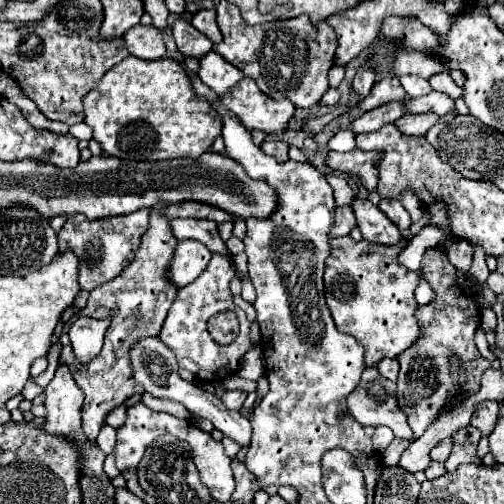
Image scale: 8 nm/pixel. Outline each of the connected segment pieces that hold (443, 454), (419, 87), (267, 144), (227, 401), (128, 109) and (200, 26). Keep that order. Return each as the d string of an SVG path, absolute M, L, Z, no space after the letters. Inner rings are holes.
M446 437L446 439L442 439L442 441L430 451L430 459L432 459L432 461L440 461L440 463L444 463L446 457L450 457L450 449L452 449L452 445L450 445L450 437Z
M404 75L404 77L400 77L400 83L410 97L424 97L426 93L432 91L430 83L422 77L416 77L416 75Z
M266 139L260 149L266 153L266 155L272 155L278 163L284 163L288 159L288 143L286 141L280 141L280 139Z
M228 391L222 397L222 401L224 401L224 405L228 405L228 409L242 409L244 399L246 399L246 393L242 393L242 391Z
M128 55L100 79L96 89L86 95L84 113L84 121L94 129L94 139L102 145L104 153L126 161L166 161L182 157L198 159L222 133L222 121L218 121L218 113L214 113L206 101L194 97L186 67L170 57L146 61Z
M206 9L198 11L198 13L192 17L192 25L194 25L200 33L204 33L212 43L220 43L220 41L222 41L222 33L220 33L220 27L218 27L218 23L216 23L216 11L214 11L214 9L210 9L210 11L206 11Z

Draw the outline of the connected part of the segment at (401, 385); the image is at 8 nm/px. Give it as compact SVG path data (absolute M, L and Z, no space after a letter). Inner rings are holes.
M442 249L426 251L422 259L422 273L426 281L432 285L436 299L424 307L418 309L418 321L422 325L422 339L416 341L410 349L398 355L400 363L400 375L398 375L398 407L406 413L408 425L414 433L414 437L422 437L426 427L440 415L448 399L466 397L480 389L480 377L490 367L490 361L486 361L476 345L474 345L474 333L480 325L480 305L476 303L474 295L460 293L454 289L456 285L456 267L450 265L446 259L446 253ZM450 355L462 357L462 373L460 377L450 377Z

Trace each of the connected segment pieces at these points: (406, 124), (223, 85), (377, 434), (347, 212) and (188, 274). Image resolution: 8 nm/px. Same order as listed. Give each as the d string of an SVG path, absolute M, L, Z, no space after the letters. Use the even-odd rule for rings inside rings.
M422 113L422 115L404 115L398 121L394 121L394 125L406 133L406 135L426 135L426 131L430 127L434 127L438 123L440 117L434 117L434 113Z
M214 51L206 53L206 57L200 57L198 63L198 77L202 79L202 83L214 89L214 93L226 93L242 79L242 71L234 69L234 65L230 65L228 61L222 61L222 57L218 57L218 53Z
M374 427L374 435L372 435L372 443L374 443L374 451L382 453L390 441L394 439L394 433L392 429L386 429L386 427Z
M350 205L336 207L334 211L334 227L330 231L330 237L344 237L356 227L356 217Z
M180 241L170 263L170 281L176 287L192 283L208 265L212 253L200 241Z

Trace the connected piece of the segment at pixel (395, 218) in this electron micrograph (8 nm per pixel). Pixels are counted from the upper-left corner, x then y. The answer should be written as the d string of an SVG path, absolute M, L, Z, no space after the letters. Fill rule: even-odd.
M382 199L382 201L378 203L378 207L380 207L380 211L384 211L384 213L388 215L388 219L390 219L400 231L404 231L404 229L408 229L408 227L412 225L410 215L408 215L408 211L404 209L404 205L402 205L400 201L396 201L396 199Z

